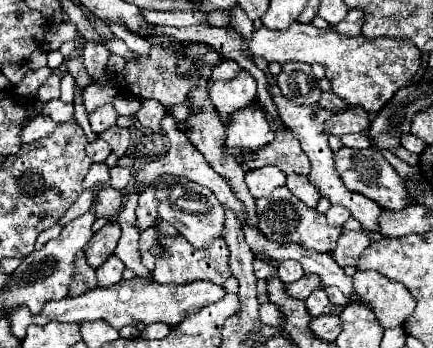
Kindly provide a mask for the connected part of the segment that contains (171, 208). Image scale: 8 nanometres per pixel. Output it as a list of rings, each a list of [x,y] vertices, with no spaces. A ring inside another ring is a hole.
[[[159,175],[149,185],[155,185],[155,199],[159,201],[159,207],[157,207],[159,217],[163,221],[171,223],[193,247],[203,249],[213,239],[221,237],[225,213],[223,213],[221,203],[213,195],[213,191],[209,191],[207,187],[201,187],[189,179],[175,177],[175,175]]]

